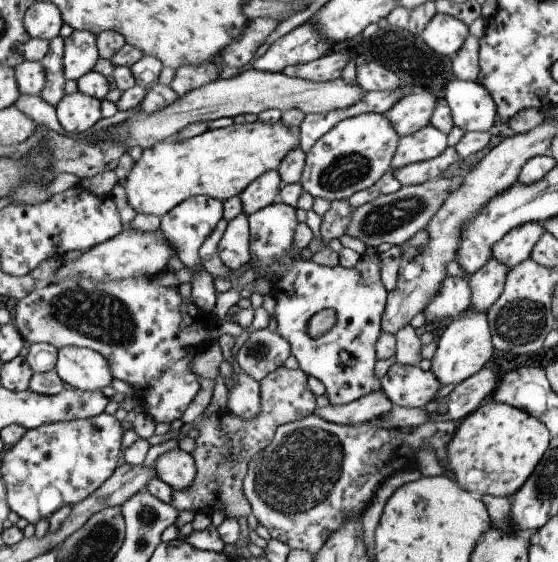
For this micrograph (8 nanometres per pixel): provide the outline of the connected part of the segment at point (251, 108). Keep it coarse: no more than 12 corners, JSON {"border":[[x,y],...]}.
{"border":[[251,69],[140,109],[102,141],[143,151],[186,125],[269,108],[319,115],[365,95]]}

